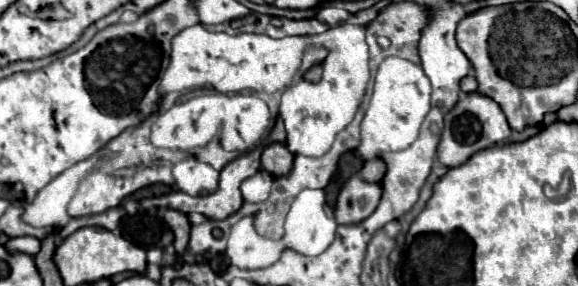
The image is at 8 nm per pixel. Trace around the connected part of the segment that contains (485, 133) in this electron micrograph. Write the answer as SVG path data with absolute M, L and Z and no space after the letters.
M478 91L468 93L448 111L448 115L444 115L444 133L438 147L438 159L446 167L458 167L476 151L482 151L486 147L492 147L498 141L508 139L510 133L512 129L506 121L506 115L494 99L488 99L486 95L480 95Z

